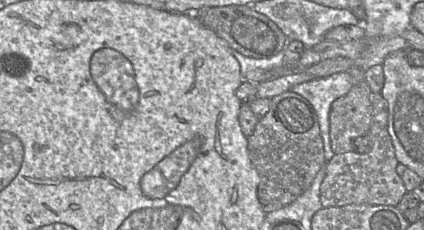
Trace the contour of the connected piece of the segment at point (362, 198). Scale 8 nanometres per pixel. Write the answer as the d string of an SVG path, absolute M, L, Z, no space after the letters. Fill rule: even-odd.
M372 122L369 129L372 148L367 153L354 150L334 154L326 163L326 174L320 187L320 200L323 207L336 207L348 204L370 204L397 206L407 192L396 167L399 164L388 131Z

